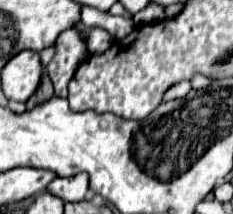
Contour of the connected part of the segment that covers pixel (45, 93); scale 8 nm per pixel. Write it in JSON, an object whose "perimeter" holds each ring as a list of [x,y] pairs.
{"perimeter":[[[43,71],[43,77],[41,77],[41,85],[37,89],[37,103],[43,103],[47,99],[51,99],[55,93],[53,93],[53,85],[51,85],[51,79],[47,77],[47,71]]]}

